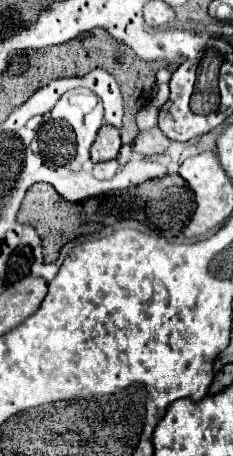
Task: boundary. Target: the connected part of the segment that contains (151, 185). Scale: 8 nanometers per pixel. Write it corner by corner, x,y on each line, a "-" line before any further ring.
166,175
162,179
152,179
134,189
124,189
122,193
110,193
104,197
92,197
80,203
68,203
62,199
52,185
38,183
32,185
24,197
24,203
18,213
20,223
28,223
36,229
44,245
44,261
54,263
58,259
58,251
72,239
80,235
90,235
100,231
104,225
112,225
122,217
134,217
150,225
158,235
166,239
174,239
188,225
194,211
194,195
192,189
180,179
180,175

